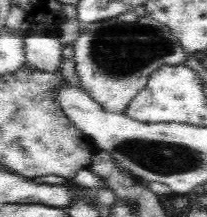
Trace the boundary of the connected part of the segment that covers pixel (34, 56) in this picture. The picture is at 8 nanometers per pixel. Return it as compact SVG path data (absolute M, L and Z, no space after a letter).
M45 32L30 33L24 38L24 52L26 64L37 70L55 71L61 68L62 46L57 37Z

